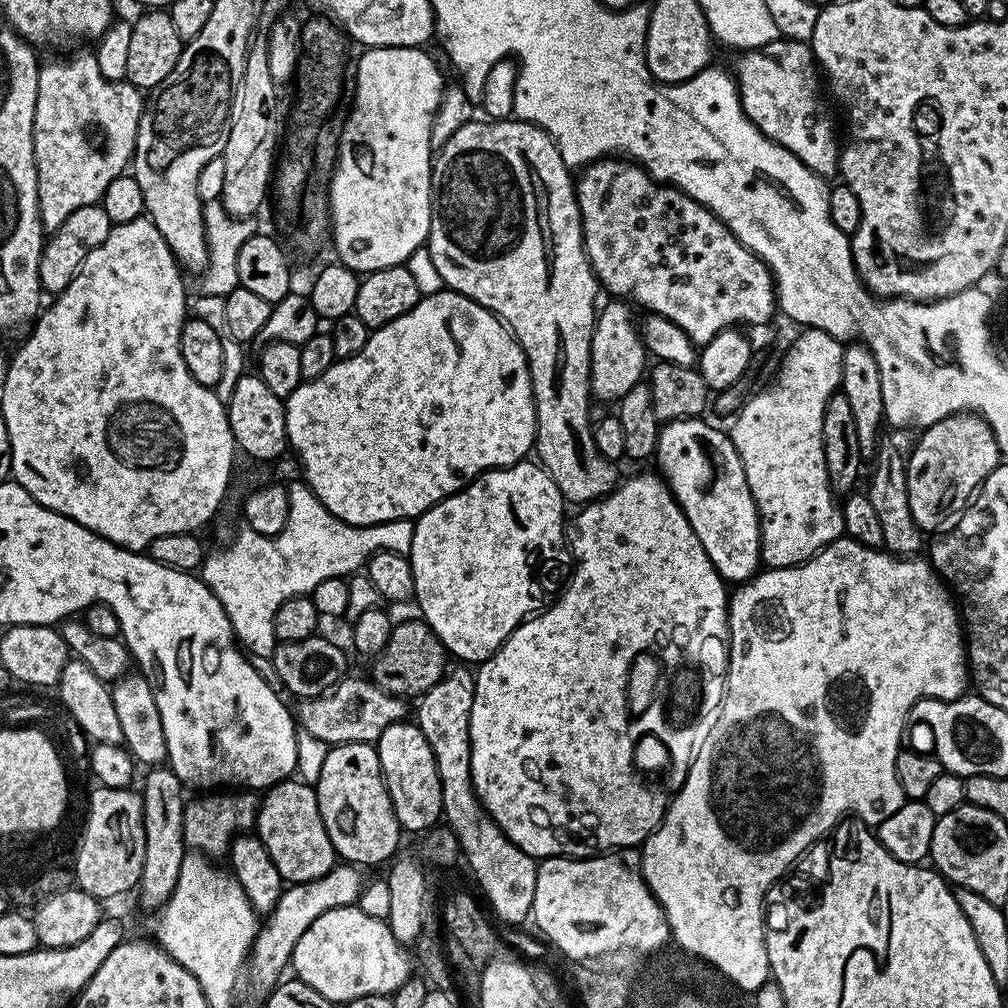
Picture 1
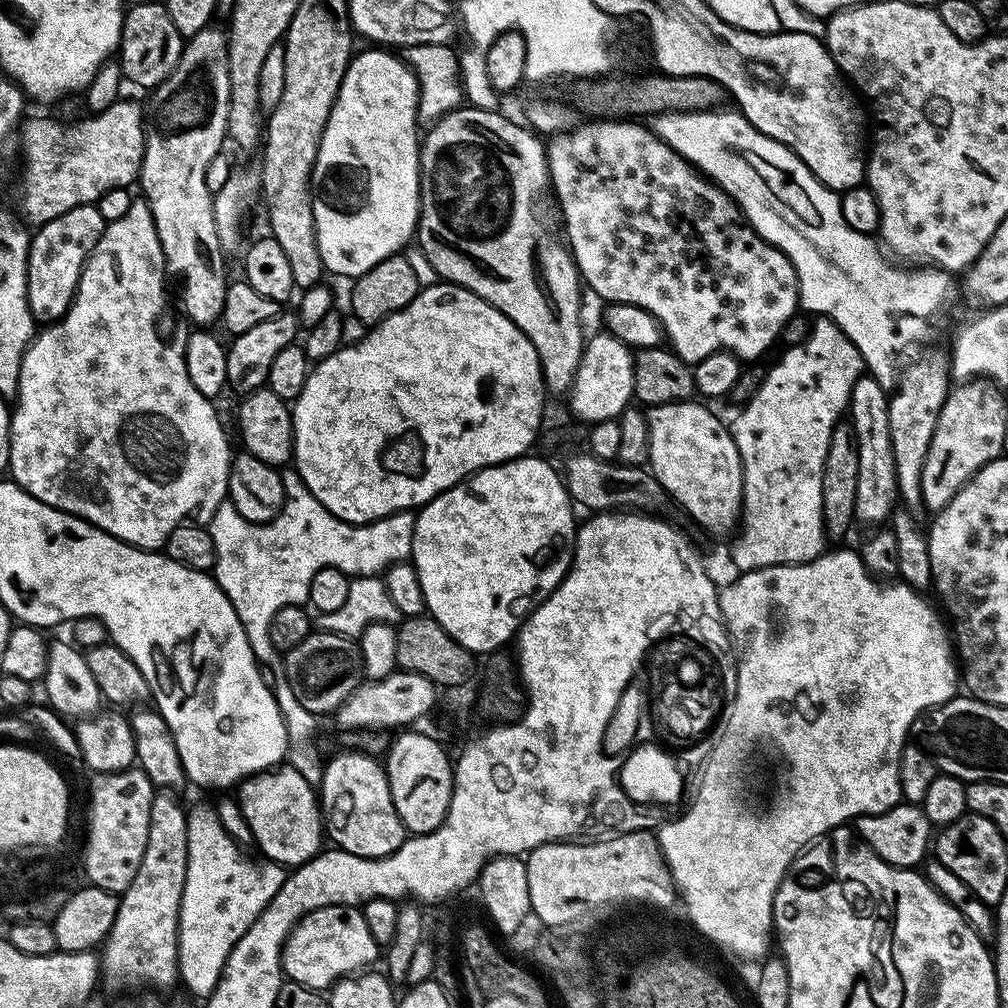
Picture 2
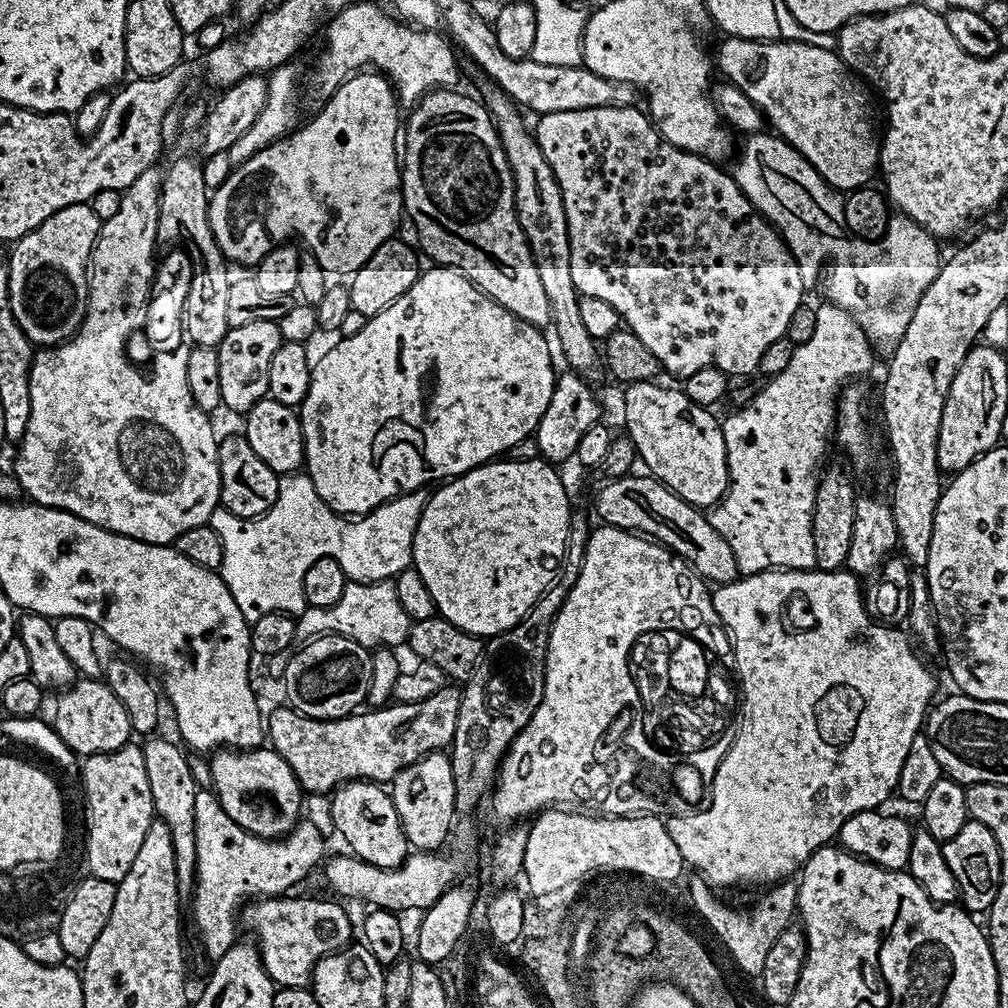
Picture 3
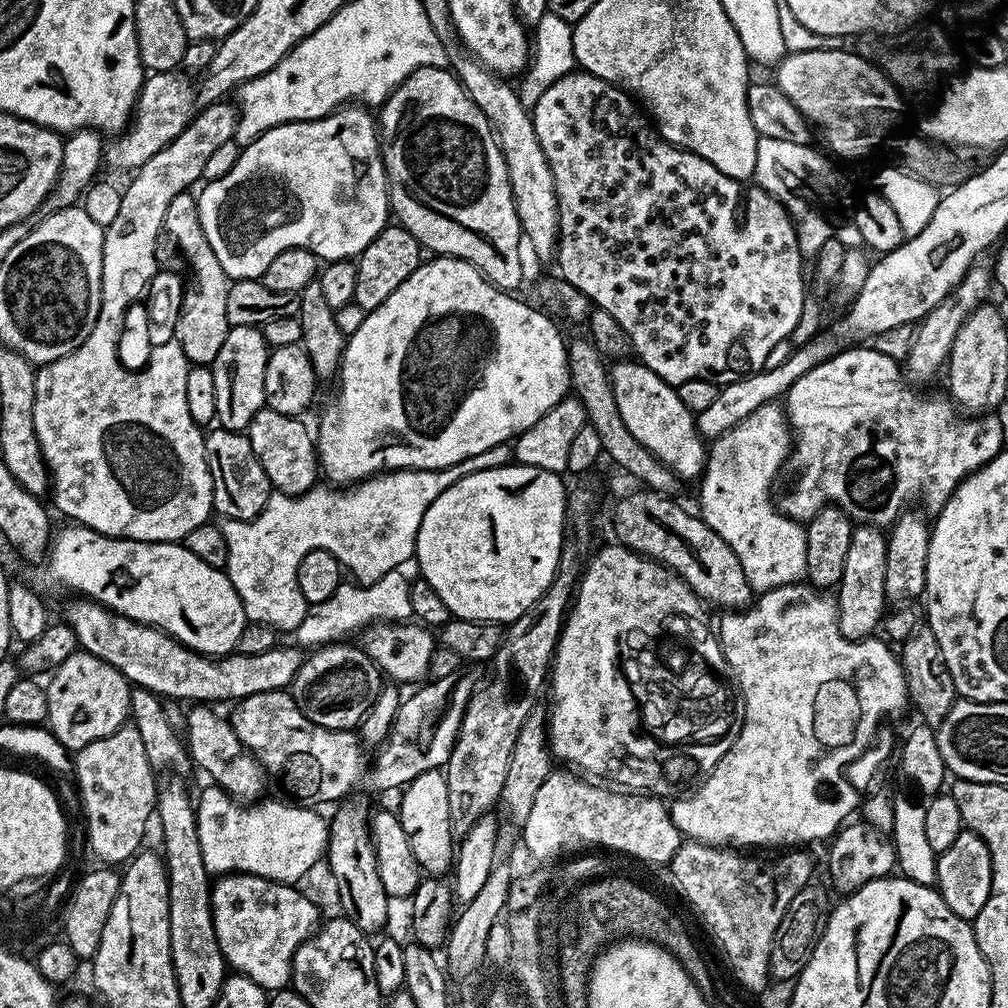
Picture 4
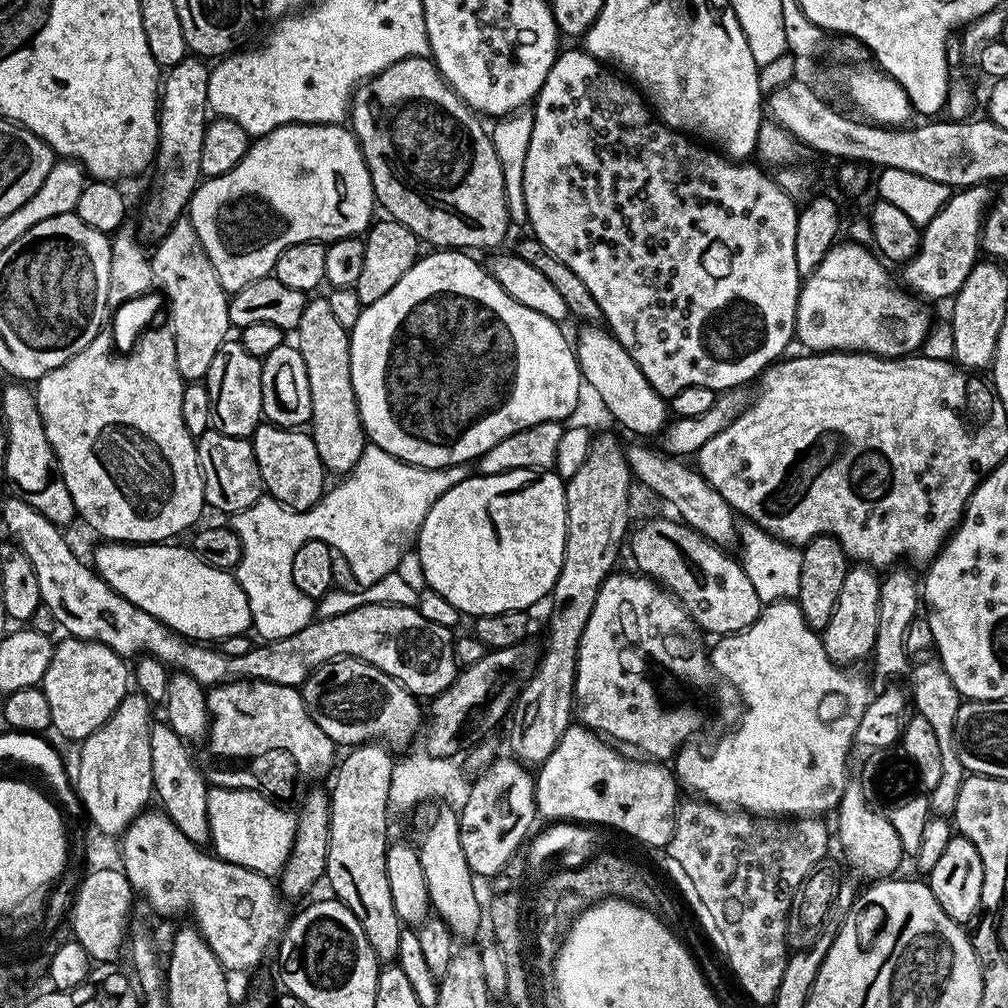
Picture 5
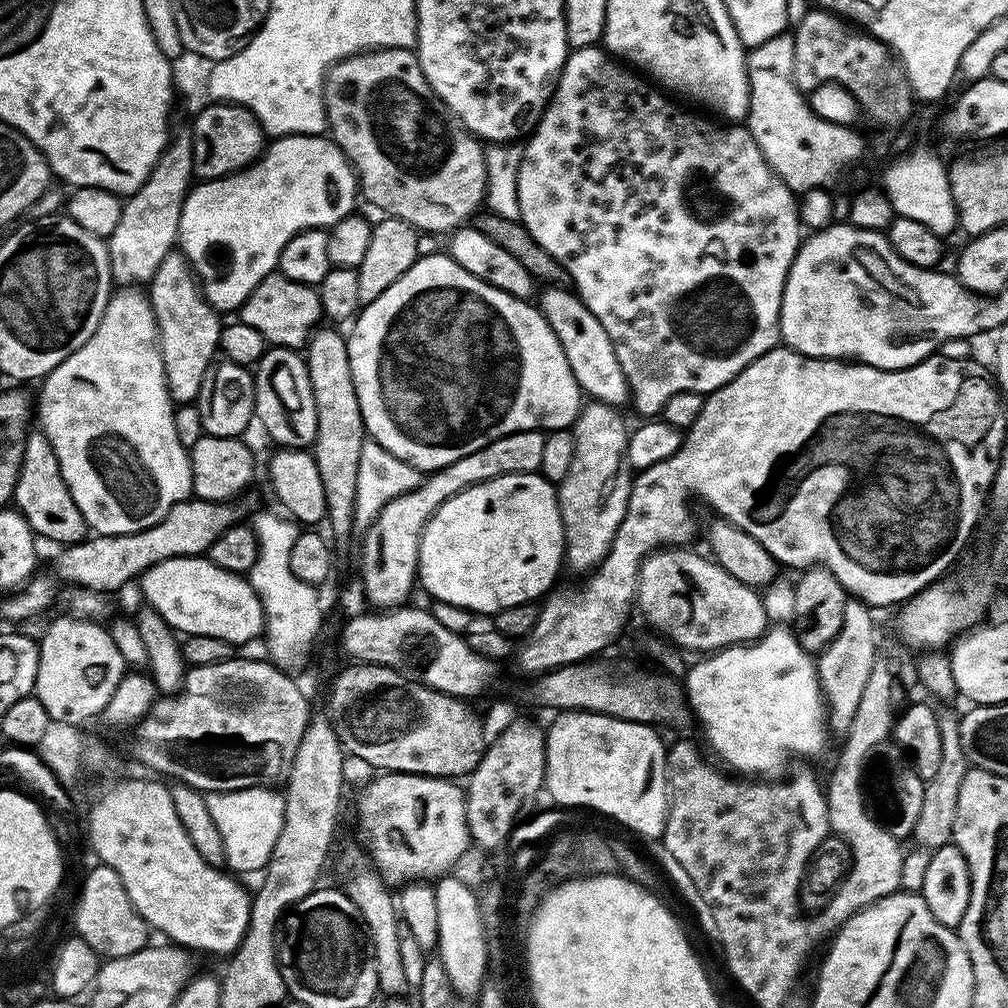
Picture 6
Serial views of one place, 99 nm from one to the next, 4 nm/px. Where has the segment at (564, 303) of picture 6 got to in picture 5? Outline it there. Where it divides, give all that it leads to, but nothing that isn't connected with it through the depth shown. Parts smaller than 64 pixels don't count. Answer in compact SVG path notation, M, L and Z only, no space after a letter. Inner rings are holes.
M584 326L580 329L580 337L574 340L574 351L583 383L596 391L605 410L626 431L637 432L640 438L648 438L644 436L652 436L656 431L657 435L670 420L670 408L665 397L653 390L650 382L646 382L646 374L638 370L634 358L626 354L611 332L600 326Z

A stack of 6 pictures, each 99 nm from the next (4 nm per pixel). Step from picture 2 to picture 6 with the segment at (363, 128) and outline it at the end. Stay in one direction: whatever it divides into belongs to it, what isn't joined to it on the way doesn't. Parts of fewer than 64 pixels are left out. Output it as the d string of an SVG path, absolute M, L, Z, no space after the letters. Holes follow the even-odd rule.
M327 135L282 136L267 145L256 163L241 168L231 176L197 183L189 191L182 206L178 248L200 281L200 290L209 304L221 314L235 313L254 286L277 271L282 250L294 234L306 228L331 229L353 215L356 196L358 200L356 171L335 140Z

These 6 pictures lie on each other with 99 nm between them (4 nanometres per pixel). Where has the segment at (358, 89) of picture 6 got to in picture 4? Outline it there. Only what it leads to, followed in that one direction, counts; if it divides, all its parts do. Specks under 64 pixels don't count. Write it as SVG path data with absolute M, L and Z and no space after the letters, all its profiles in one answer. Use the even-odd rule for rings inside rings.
M447 67L419 68L406 77L403 82L388 95L387 100L378 108L378 135L380 137L380 157L384 160L384 174L388 177L388 202L401 225L416 235L425 249L436 256L453 256L455 260L469 260L480 271L485 280L495 284L497 288L516 290L520 279L524 276L524 268L520 265L520 244L522 248L522 233L520 219L514 206L514 198L508 181L508 167L504 156L500 153L500 145L492 131L492 126L482 114L482 110L468 96L468 91L461 86Z

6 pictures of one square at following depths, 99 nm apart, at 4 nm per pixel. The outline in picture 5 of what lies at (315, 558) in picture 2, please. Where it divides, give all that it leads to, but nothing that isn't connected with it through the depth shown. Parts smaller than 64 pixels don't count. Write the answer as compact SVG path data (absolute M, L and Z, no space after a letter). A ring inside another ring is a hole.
M365 443L362 458L354 466L354 470L339 481L337 488L329 487L321 500L310 510L295 512L285 504L273 500L264 494L246 510L235 513L231 517L230 527L238 534L242 542L242 558L240 565L234 570L236 581L242 586L246 598L250 602L252 628L261 637L261 641L281 640L290 638L290 634L298 634L314 619L314 600L298 590L294 584L291 567L294 556L306 542L323 540L338 536L337 551L341 552L345 560L356 568L356 583L359 587L374 585L384 575L395 571L402 554L402 546L408 539L419 533L426 514L458 482L468 479L470 468L468 464L452 464L449 468L420 468L416 464L408 464L404 460L386 454L378 445Z

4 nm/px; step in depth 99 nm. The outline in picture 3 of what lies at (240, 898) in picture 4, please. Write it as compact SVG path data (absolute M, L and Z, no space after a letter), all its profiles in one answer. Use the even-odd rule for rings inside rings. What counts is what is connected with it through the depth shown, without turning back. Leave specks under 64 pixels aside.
M285 894L283 896L269 896L267 898L256 898L245 903L242 909L242 924L249 928L256 937L254 943L260 950L260 957L264 968L268 972L273 985L280 988L308 988L314 966L331 952L337 952L339 948L347 948L352 936L352 920L348 912L335 899L311 900L308 896L292 896L296 894Z

